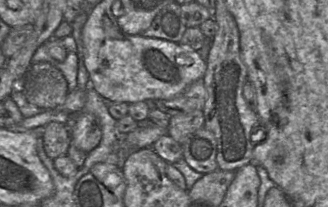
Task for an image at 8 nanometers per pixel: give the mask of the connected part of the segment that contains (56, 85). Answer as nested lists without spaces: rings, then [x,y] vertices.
[[[34,62],[22,79],[26,100],[43,110],[53,110],[63,104],[68,88],[62,73],[47,62]]]

